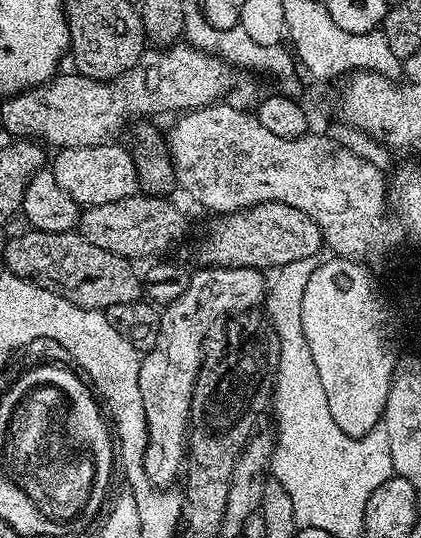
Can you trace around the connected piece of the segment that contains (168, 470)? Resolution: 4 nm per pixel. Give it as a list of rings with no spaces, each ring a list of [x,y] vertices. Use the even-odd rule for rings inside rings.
[[[203,267],[196,270],[189,281],[189,289],[185,289],[185,293],[181,293],[181,297],[177,297],[177,301],[166,304],[165,310],[161,314],[161,329],[157,333],[157,345],[153,345],[151,351],[146,352],[142,356],[139,365],[139,384],[141,385],[141,405],[145,405],[145,421],[147,422],[147,448],[144,453],[144,472],[147,474],[148,481],[154,488],[167,489],[172,486],[171,483],[175,478],[180,478],[181,468],[185,463],[185,448],[189,443],[189,420],[191,418],[191,394],[195,388],[195,382],[199,376],[199,370],[203,368],[203,357],[205,348],[203,342],[207,339],[207,330],[210,329],[211,323],[215,323],[219,318],[230,317],[241,311],[249,311],[258,308],[264,302],[265,292],[267,290],[267,279],[262,270],[254,267]]]

